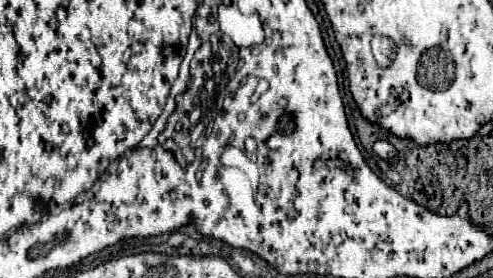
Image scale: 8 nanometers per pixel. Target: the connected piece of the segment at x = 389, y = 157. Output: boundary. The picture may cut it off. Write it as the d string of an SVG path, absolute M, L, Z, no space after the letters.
M376 141L376 143L374 143L374 153L376 153L378 157L386 159L386 161L396 161L396 157L398 157L396 149L394 149L388 141Z

